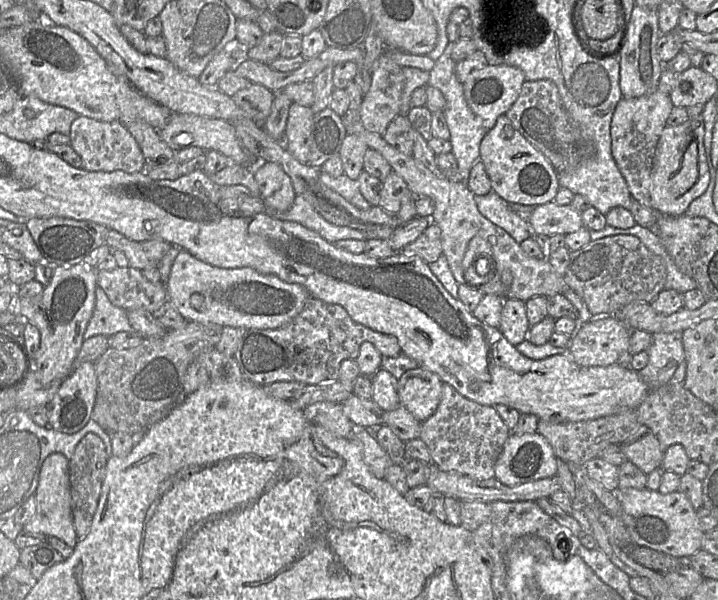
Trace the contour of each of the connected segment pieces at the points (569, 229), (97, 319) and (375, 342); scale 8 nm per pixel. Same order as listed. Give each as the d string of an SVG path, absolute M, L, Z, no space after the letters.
M549 202L535 206L526 217L533 235L567 235L583 227L581 211Z
M95 287L95 306L84 332L84 340L96 335L111 336L118 332L131 332L125 310L114 306L102 288Z
M309 297L302 311L287 324L276 329L248 329L234 358L244 379L259 386L277 382L318 385L338 381L341 362L355 360L364 342L371 343L386 358L395 358L402 353L395 336L355 322L338 304Z

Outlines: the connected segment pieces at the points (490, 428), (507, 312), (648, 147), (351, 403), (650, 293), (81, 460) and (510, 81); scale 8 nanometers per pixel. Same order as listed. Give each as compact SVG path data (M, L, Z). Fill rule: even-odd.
M443 383L441 401L434 415L421 423L419 439L426 444L432 463L440 470L488 480L495 478L495 463L510 434L494 406L469 400Z
M504 299L498 329L514 346L527 339L530 325L526 315L525 301Z
M659 90L636 98L622 97L611 119L611 153L625 179L630 195L641 205L652 208L652 169L656 146L674 105Z
M352 395L341 404L344 414L355 426L375 429L383 425L384 410L374 401Z
M618 234L591 240L582 248L571 251L563 278L596 318L612 316L634 301L651 303L665 289L667 271L664 260L652 253L639 238Z
M88 433L79 441L72 457L68 460L71 510L73 525L78 540L85 538L89 532L93 516L98 506L108 459L109 454L100 437L96 434Z
M499 64L473 70L462 84L468 106L480 117L484 128L490 130L497 118L505 114L515 102L525 81L524 73L519 68Z

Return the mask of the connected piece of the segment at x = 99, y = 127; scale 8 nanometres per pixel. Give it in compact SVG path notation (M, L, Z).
M79 114L71 124L69 137L85 170L141 172L145 169L145 159L138 142L124 125L116 121L108 122Z

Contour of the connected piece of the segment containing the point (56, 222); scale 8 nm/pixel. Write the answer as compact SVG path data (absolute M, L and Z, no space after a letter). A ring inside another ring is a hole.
M65 217L30 218L26 226L41 255L58 266L82 263L94 249L106 243L109 229L101 224Z

